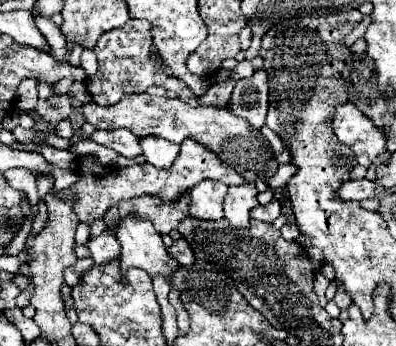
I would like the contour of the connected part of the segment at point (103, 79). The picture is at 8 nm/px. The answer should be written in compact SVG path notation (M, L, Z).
M131 18L131 20L127 20L125 26L115 28L111 32L105 32L95 46L95 54L97 54L97 60L99 60L99 70L97 70L95 76L85 80L95 104L113 106L127 94L141 94L149 86L161 86L165 90L175 92L175 96L179 100L183 100L191 106L197 106L197 96L191 92L191 88L187 88L187 84L183 84L179 78L167 76L163 72L161 64L157 60L153 60L151 26L147 22Z

